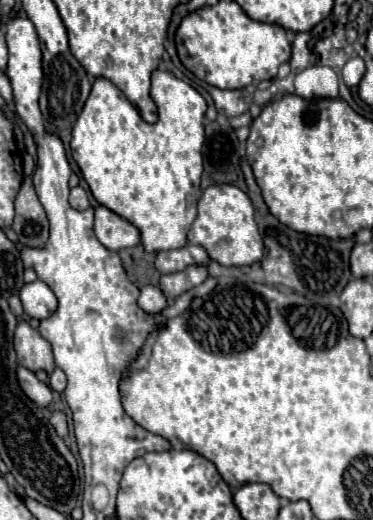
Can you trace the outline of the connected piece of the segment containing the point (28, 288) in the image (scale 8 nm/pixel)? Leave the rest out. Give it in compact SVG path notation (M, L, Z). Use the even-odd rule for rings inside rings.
M40 279L26 283L24 289L20 289L20 301L24 311L34 319L50 317L58 305L52 289L48 289L48 285L44 285L44 281Z

